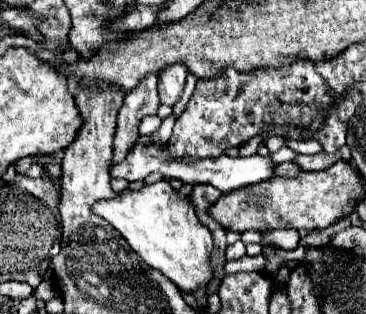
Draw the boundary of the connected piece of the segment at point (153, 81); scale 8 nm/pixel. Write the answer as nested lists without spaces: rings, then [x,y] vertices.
[[[148,74],[132,92],[126,94],[124,104],[118,114],[118,130],[114,138],[114,156],[112,164],[122,162],[132,146],[138,142],[138,124],[144,116],[156,116],[160,106],[158,98],[158,76]]]

